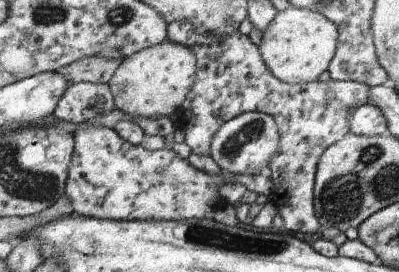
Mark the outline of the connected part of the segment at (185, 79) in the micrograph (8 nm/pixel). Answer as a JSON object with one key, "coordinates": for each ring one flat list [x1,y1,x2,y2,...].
{"coordinates":[[166,40,156,47,131,55,110,82,115,106,124,113,140,119,164,119,180,110,188,94,196,86,197,56,186,46]]}

